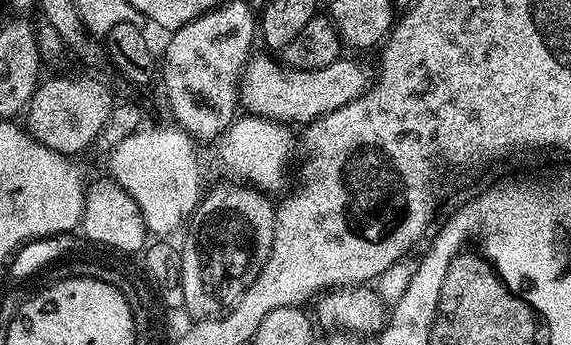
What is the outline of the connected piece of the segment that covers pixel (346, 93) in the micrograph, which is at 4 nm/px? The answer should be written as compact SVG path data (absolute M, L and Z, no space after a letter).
M254 53L245 63L245 72L239 87L239 102L255 118L269 118L273 122L308 124L324 114L351 104L360 98L371 85L371 70L353 58L342 56L327 68L314 70L294 70L292 66L277 62L268 53Z

